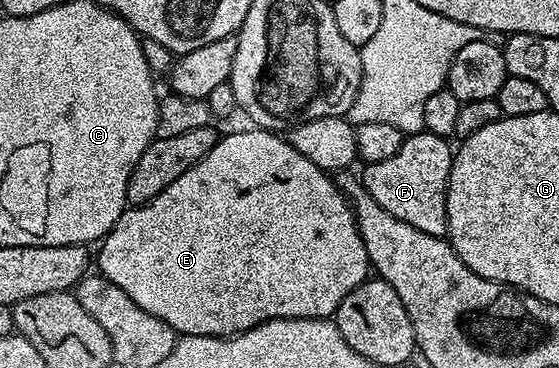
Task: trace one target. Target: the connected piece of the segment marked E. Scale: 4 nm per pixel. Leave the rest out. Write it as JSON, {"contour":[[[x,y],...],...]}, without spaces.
{"contour":[[[259,128],[240,130],[237,134],[217,137],[214,148],[194,164],[174,184],[170,184],[154,200],[145,206],[134,206],[125,209],[124,215],[114,224],[109,234],[105,234],[99,243],[100,268],[99,273],[112,281],[126,292],[140,309],[150,316],[164,321],[177,335],[183,336],[214,336],[215,338],[230,338],[233,334],[241,334],[263,322],[275,318],[319,318],[328,320],[335,315],[342,300],[350,296],[356,286],[365,282],[370,274],[370,263],[360,235],[354,232],[354,219],[347,198],[340,193],[335,181],[325,171],[319,170],[306,156],[302,156],[279,133]]]}

